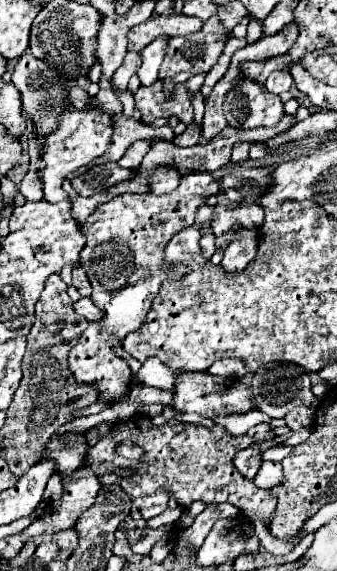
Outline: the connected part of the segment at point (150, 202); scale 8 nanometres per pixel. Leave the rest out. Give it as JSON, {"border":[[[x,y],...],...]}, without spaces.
{"border":[[[188,172],[182,176],[176,192],[168,196],[120,194],[110,202],[100,204],[82,224],[86,246],[82,250],[80,264],[92,284],[90,298],[98,308],[102,308],[104,316],[84,330],[68,354],[68,366],[76,380],[96,382],[100,386],[100,398],[122,400],[130,392],[132,370],[124,358],[114,354],[110,336],[122,340],[128,332],[142,326],[160,284],[164,282],[164,244],[180,228],[192,224],[196,208],[204,202],[204,198],[218,194],[218,190],[220,184],[210,172]]]}

